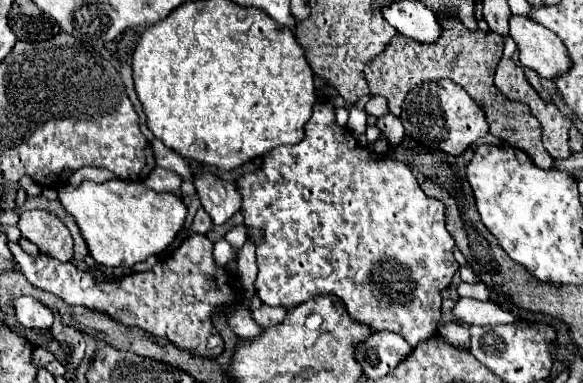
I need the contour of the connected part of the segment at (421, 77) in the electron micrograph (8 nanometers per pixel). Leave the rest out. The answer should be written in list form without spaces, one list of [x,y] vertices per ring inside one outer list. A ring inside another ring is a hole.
[[[440,16],[436,18],[438,24],[442,26],[442,34],[434,44],[422,44],[412,38],[404,38],[402,34],[396,34],[384,48],[384,52],[380,52],[374,60],[368,62],[364,72],[370,86],[370,94],[386,96],[390,112],[394,116],[400,116],[402,102],[414,86],[424,82],[436,82],[442,78],[454,80],[484,110],[492,136],[500,138],[504,144],[512,148],[520,148],[522,152],[526,152],[538,168],[544,170],[556,168],[554,158],[542,146],[542,128],[540,122],[532,116],[528,104],[504,98],[504,94],[500,94],[500,90],[494,86],[494,72],[502,58],[504,38],[494,32],[490,34],[482,30],[472,32],[458,18],[440,18]]]

